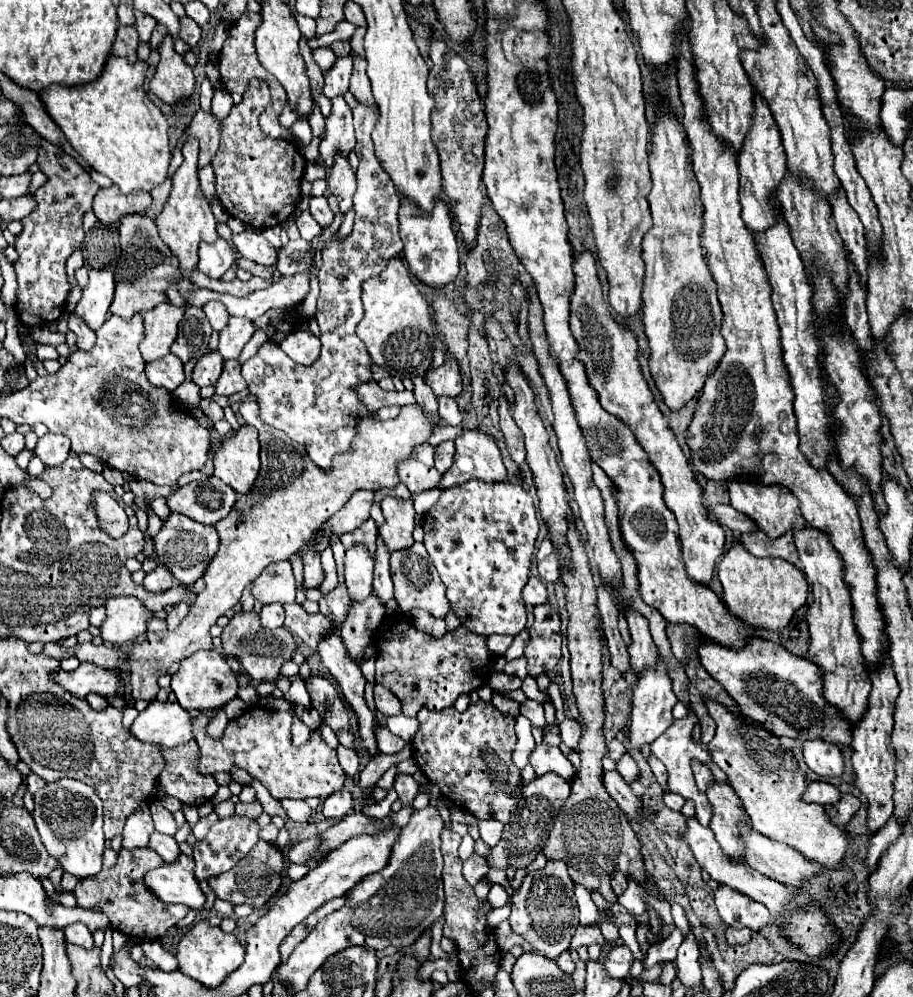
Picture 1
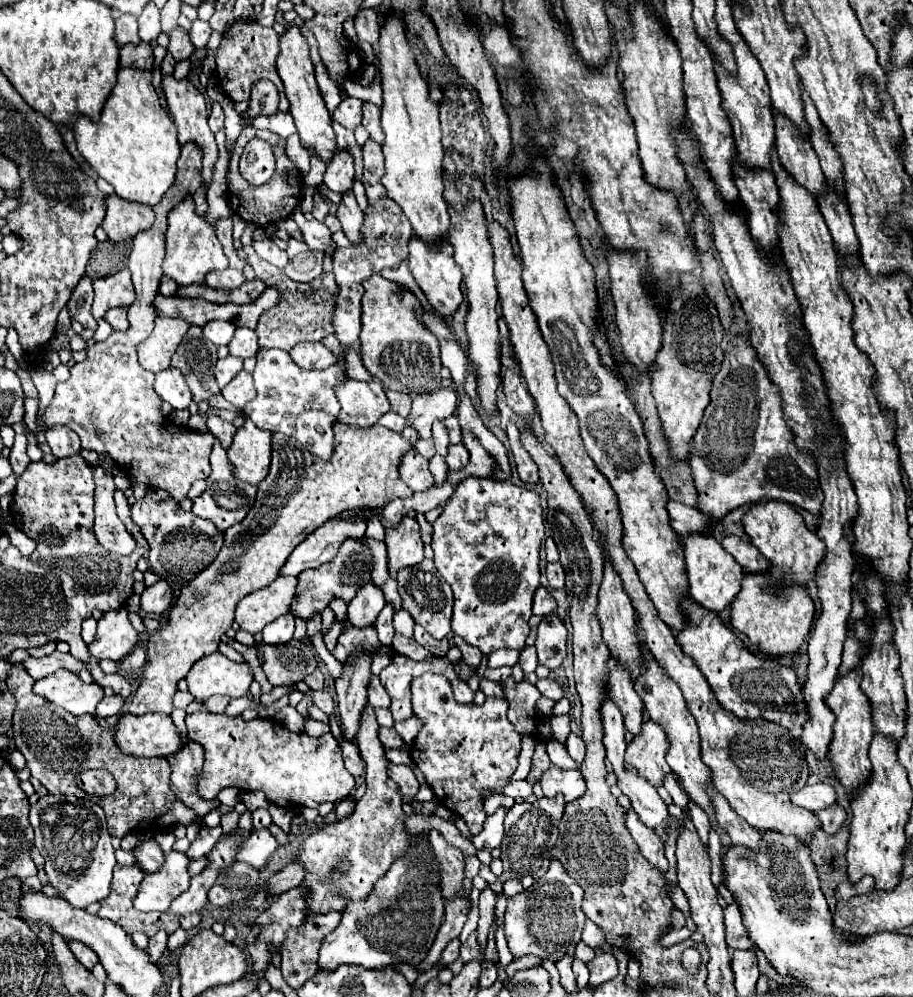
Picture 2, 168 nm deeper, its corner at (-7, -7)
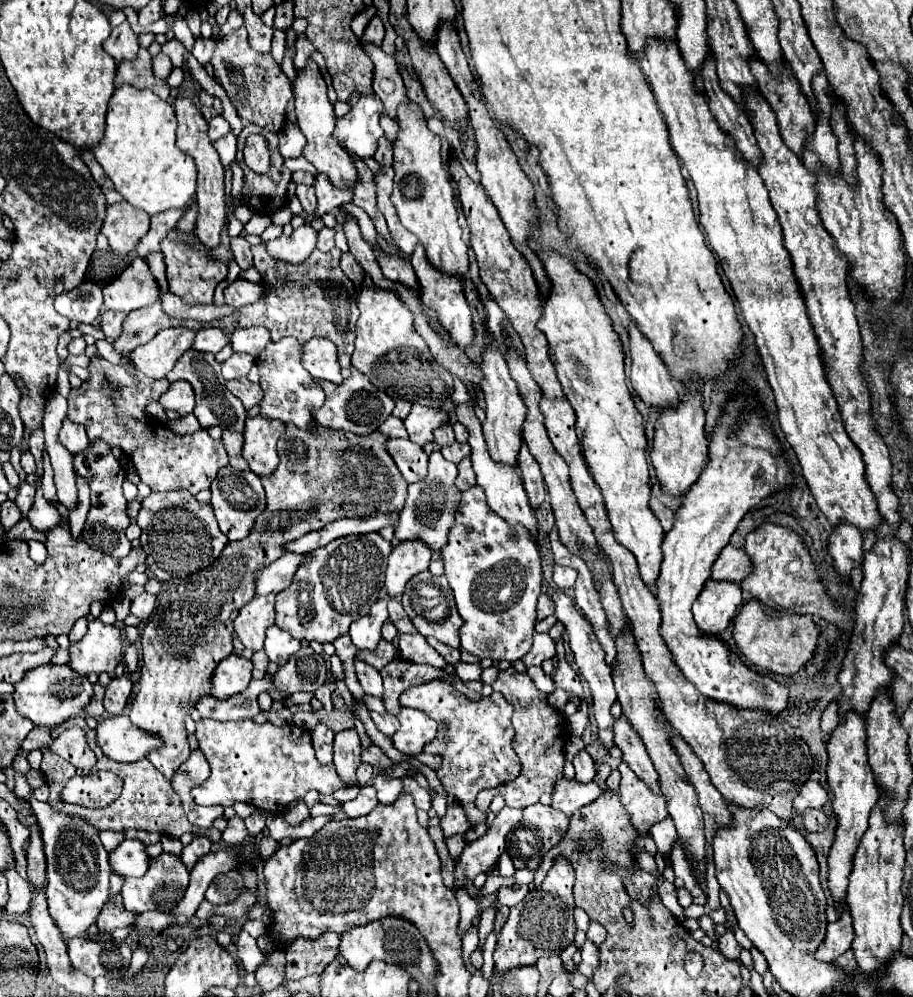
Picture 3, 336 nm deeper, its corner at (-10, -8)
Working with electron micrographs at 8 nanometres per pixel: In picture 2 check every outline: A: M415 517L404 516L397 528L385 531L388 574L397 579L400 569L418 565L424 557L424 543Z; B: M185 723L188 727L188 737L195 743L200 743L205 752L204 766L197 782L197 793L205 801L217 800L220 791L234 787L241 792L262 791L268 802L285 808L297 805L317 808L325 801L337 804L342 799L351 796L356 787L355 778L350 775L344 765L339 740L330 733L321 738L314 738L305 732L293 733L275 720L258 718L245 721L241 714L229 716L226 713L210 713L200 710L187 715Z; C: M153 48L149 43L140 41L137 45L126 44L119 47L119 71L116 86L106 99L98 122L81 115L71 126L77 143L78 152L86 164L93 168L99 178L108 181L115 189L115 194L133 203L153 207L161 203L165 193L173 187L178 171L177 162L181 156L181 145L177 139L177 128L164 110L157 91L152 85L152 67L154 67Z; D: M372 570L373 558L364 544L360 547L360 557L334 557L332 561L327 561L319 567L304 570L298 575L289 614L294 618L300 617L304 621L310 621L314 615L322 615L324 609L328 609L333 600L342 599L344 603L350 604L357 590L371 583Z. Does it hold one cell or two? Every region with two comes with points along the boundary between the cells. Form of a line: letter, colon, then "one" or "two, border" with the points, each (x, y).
A: one
B: one
C: two, border (119, 68), (131, 67), (150, 71)
D: one

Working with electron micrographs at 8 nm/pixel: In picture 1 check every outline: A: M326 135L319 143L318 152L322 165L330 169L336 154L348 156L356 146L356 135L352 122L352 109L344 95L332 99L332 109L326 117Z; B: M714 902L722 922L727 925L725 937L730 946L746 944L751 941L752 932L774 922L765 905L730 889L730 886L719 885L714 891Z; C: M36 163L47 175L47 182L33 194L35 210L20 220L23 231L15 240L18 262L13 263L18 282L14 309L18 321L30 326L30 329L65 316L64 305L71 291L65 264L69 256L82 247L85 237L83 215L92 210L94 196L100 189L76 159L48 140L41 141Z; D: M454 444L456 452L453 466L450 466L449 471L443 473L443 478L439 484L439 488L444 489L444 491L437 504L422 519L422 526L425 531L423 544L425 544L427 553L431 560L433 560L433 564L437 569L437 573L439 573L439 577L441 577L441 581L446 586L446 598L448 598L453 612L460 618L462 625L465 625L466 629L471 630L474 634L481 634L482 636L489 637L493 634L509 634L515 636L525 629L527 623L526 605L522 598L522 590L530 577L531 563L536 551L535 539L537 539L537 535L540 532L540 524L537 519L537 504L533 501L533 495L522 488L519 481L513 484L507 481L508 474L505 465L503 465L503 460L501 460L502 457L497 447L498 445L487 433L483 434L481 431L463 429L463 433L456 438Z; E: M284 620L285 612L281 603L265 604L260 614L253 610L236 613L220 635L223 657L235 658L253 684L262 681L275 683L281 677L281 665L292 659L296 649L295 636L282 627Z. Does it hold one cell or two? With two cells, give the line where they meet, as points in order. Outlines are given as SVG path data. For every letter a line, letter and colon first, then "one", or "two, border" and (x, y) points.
A: one
B: two, border (727, 927), (739, 928), (745, 926), (753, 931)
C: one
D: two, border (506, 481), (485, 482), (478, 479), (468, 479), (444, 489)
E: two, border (259, 614), (259, 621), (266, 628), (281, 627)

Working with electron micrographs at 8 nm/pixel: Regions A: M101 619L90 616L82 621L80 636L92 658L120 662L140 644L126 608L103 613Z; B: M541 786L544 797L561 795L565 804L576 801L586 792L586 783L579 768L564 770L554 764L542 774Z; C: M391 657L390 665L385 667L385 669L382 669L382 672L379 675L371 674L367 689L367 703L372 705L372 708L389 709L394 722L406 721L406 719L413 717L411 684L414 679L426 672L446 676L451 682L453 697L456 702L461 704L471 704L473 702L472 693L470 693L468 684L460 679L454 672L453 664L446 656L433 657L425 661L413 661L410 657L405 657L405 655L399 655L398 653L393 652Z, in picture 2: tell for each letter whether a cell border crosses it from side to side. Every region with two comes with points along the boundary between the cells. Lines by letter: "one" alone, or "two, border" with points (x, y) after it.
A: two, border (98, 620), (93, 639), (87, 646)
B: one
C: two, border (379, 675), (379, 681), (389, 697), (389, 708)

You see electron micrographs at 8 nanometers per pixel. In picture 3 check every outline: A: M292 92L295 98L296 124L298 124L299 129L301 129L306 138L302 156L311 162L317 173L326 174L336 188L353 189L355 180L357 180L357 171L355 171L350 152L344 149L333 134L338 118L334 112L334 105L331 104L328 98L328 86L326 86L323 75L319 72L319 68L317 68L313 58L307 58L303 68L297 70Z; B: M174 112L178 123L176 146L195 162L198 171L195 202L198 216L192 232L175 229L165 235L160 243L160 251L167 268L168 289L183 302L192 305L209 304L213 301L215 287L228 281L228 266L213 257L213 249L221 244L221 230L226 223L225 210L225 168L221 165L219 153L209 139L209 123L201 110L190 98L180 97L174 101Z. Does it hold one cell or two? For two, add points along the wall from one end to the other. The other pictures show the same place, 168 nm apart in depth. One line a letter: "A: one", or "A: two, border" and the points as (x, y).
A: one
B: two, border (194, 231), (194, 235), (204, 245), (212, 249)

